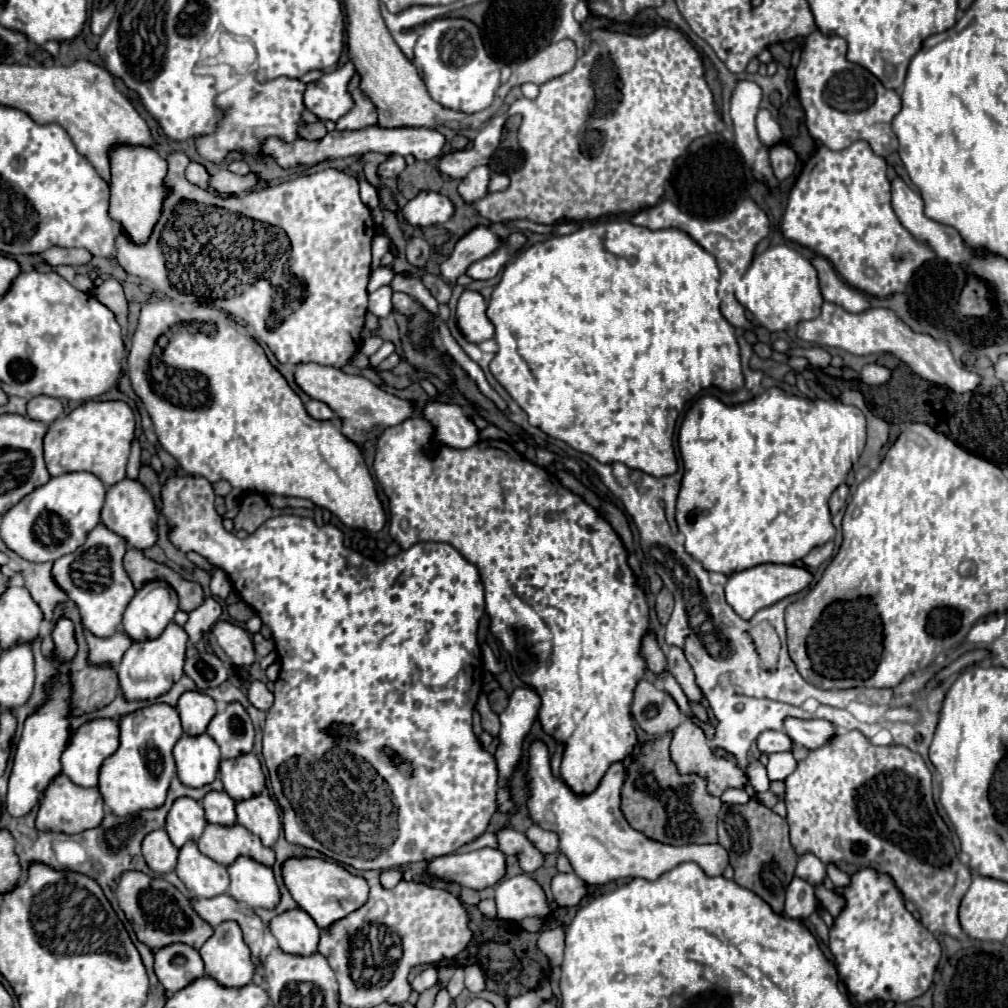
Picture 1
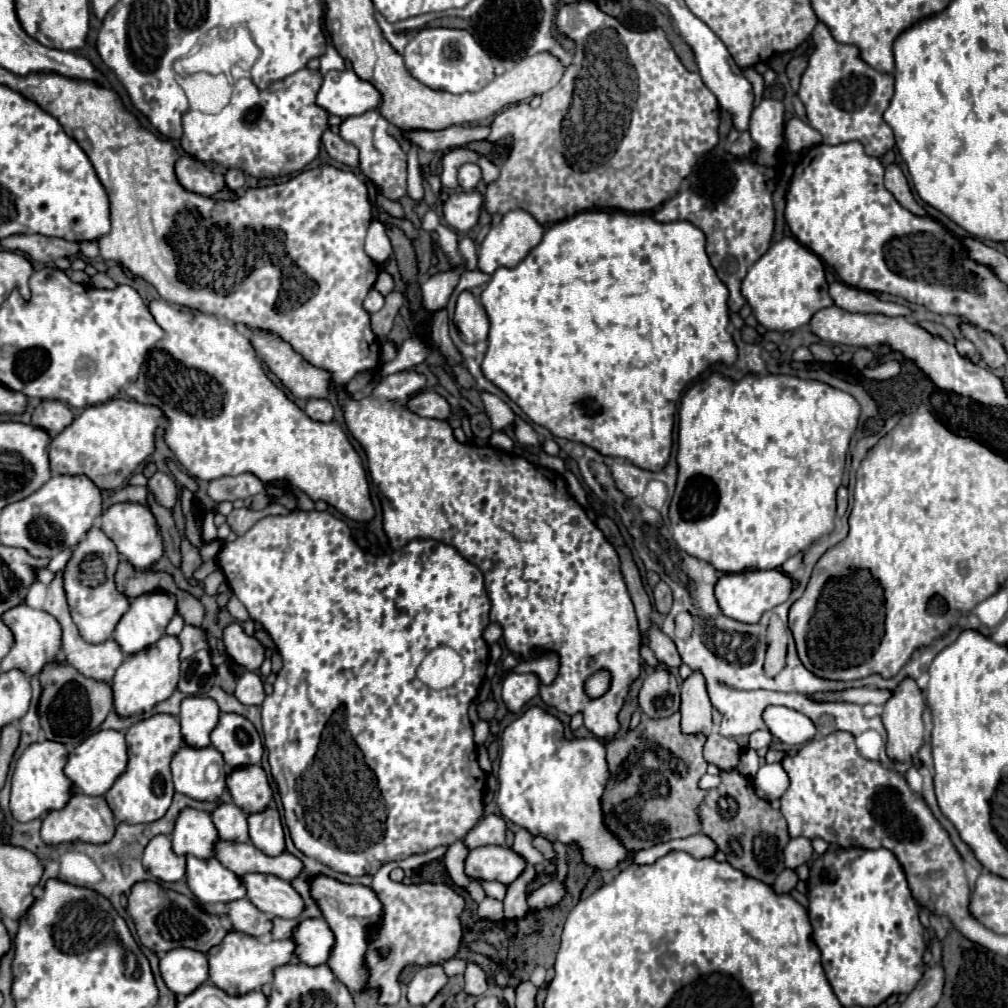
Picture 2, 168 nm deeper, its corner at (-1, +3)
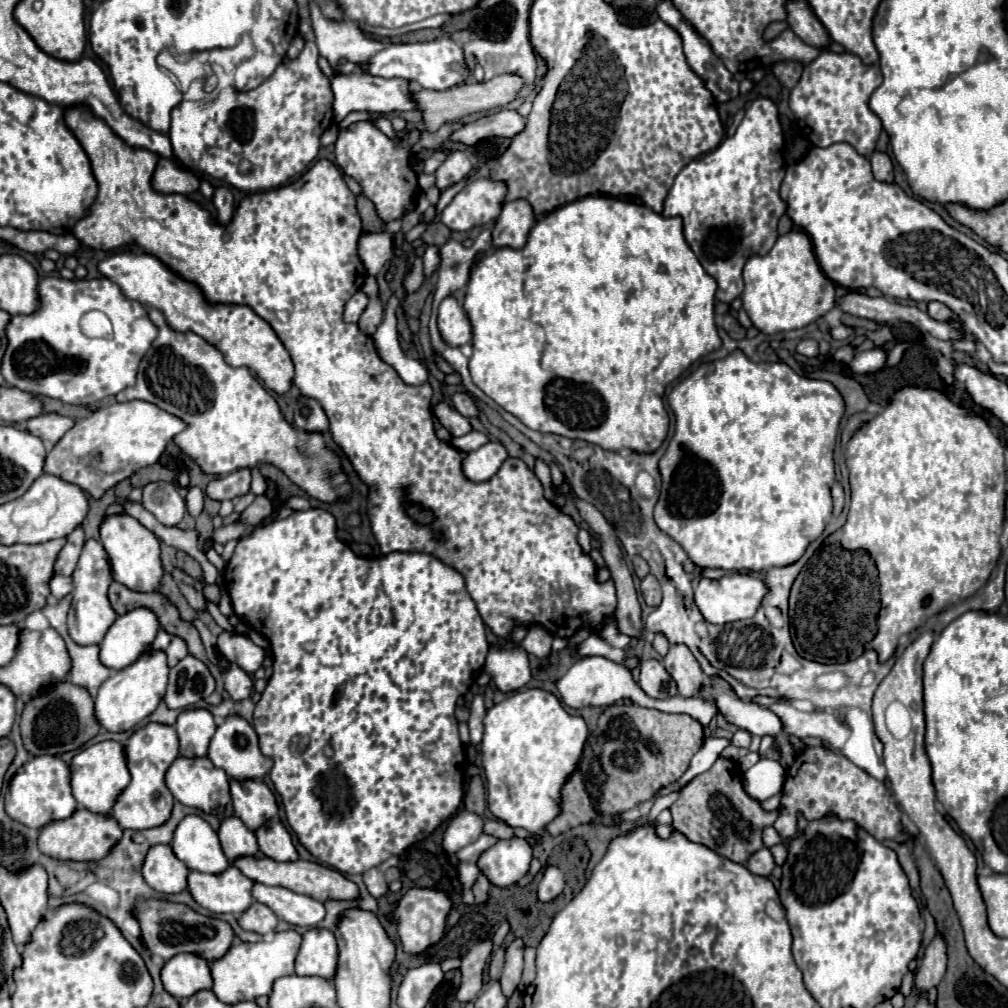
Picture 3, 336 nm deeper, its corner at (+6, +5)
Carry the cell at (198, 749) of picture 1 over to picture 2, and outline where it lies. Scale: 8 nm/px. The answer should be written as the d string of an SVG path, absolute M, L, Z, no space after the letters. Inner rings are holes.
M181 747L171 761L171 773L175 791L195 801L217 801L225 789L227 769L223 763L223 755L219 755L215 747ZM213 765L219 769L217 781L209 781L207 775L209 767Z

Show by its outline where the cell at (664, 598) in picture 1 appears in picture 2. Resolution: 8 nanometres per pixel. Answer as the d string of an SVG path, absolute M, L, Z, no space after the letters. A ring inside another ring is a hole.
M659 581L653 589L653 599L655 599L655 607L659 613L667 613L671 609L673 597L671 597L671 589L667 587L667 583Z

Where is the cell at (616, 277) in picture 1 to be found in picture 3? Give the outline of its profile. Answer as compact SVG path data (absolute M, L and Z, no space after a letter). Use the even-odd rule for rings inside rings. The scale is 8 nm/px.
M584 197L572 201L560 209L538 219L528 235L524 249L494 249L490 255L480 255L472 269L468 291L464 299L464 309L472 323L472 347L470 375L472 381L492 397L500 407L518 417L526 427L556 433L568 439L582 439L602 449L632 449L636 453L654 453L668 435L668 413L664 409L662 395L666 387L678 379L694 361L722 347L714 321L714 295L716 281L708 277L700 261L692 253L690 245L684 241L684 229L680 217L664 217L646 205L628 203L614 197Z

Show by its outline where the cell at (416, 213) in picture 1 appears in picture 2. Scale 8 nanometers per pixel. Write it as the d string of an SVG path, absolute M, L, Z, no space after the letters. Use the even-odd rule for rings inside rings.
M459 191L453 193L443 205L443 217L447 225L455 231L469 231L477 225L481 211L485 207L485 195L479 191Z

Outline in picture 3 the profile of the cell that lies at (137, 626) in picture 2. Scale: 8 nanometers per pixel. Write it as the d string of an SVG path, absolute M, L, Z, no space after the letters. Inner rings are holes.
M132 609L132 613L124 613L124 617L118 617L110 625L100 643L100 661L110 669L132 665L152 647L158 629L160 623L154 613L148 613L148 609Z

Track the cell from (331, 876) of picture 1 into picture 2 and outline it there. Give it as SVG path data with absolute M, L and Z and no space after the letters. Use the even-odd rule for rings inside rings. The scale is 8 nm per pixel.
M319 875L311 883L311 893L317 899L325 921L329 923L331 931L335 933L335 951L331 953L331 963L327 963L333 971L333 975L347 985L351 993L365 991L369 969L365 967L365 953L369 945L369 933L375 929L375 925L383 917L383 905L377 899L377 895L371 891L371 887L365 885L345 885L341 881L335 881L331 877Z

